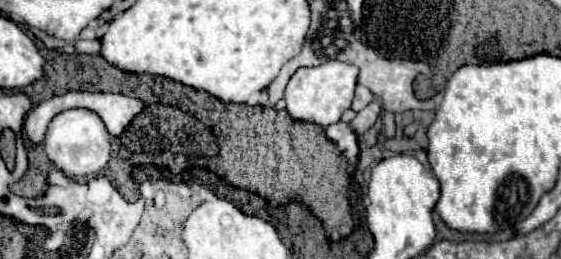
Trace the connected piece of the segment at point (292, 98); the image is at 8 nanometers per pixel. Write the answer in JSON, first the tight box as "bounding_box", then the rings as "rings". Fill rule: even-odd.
{"bounding_box":[284,60,358,128],"rings":[[[328,60],[314,68],[298,68],[284,90],[284,102],[288,114],[294,120],[318,124],[324,128],[338,122],[344,110],[348,110],[352,104],[356,76],[358,76],[358,68],[340,60]]]}

